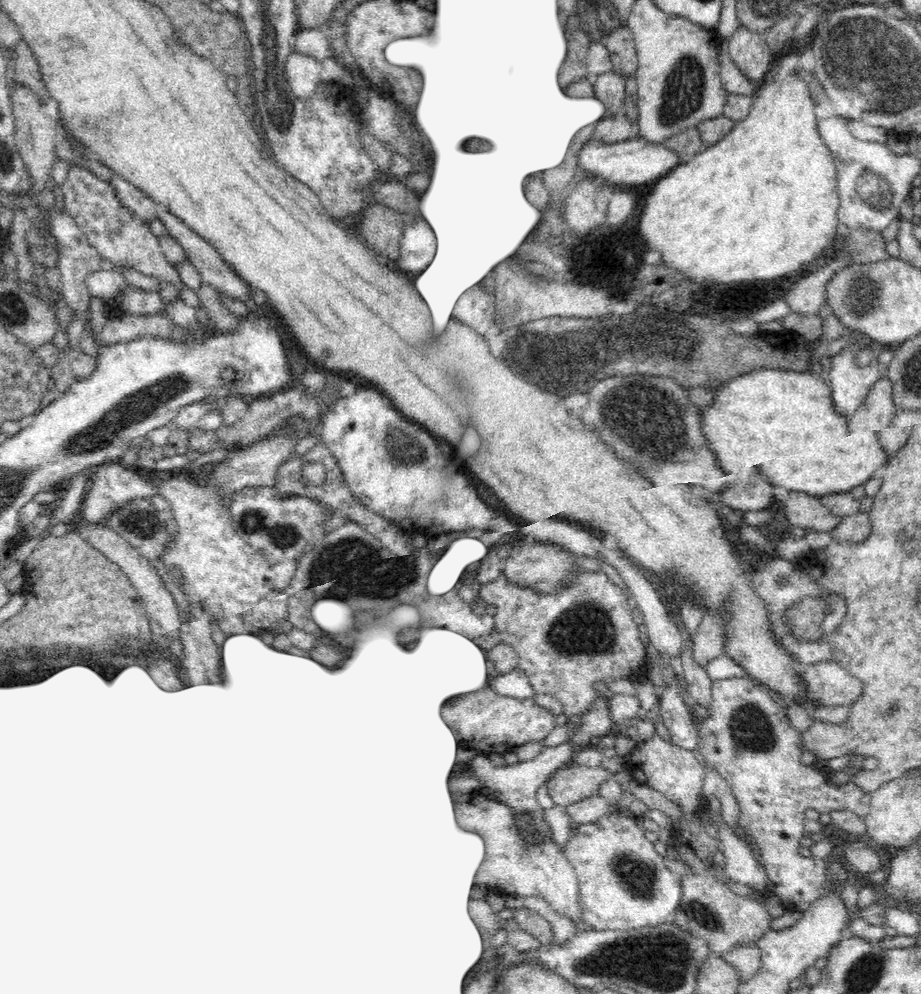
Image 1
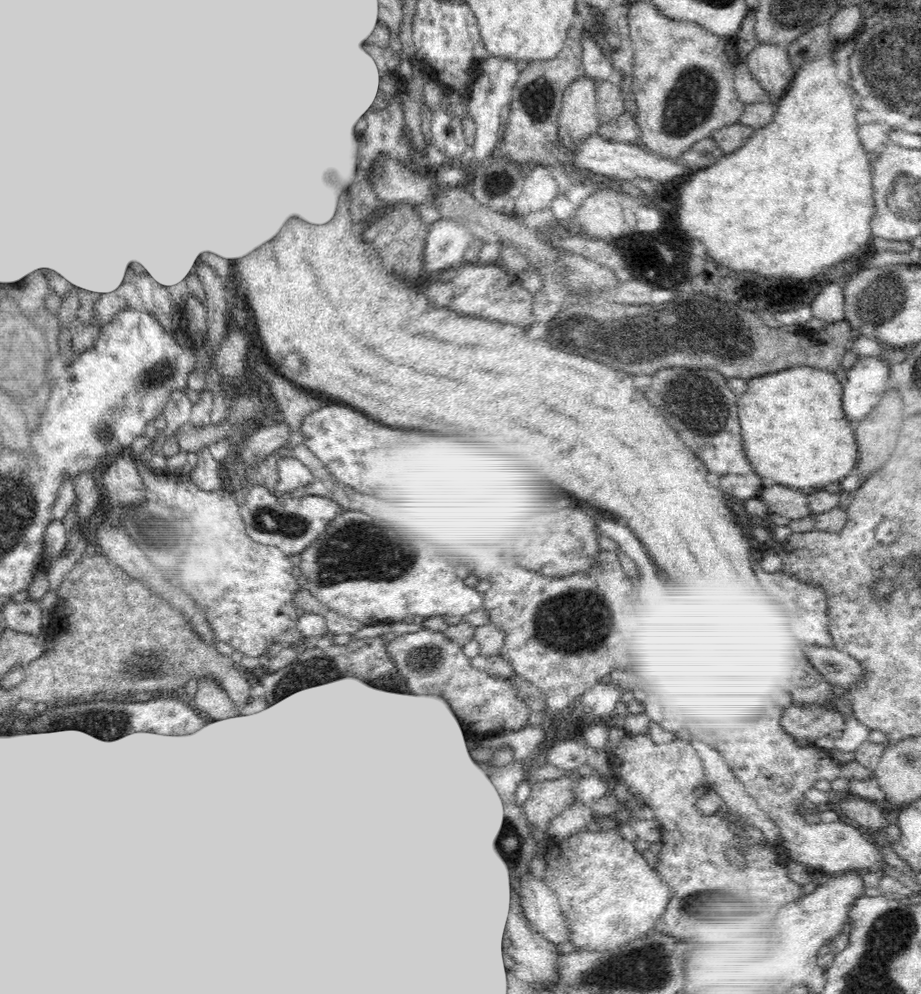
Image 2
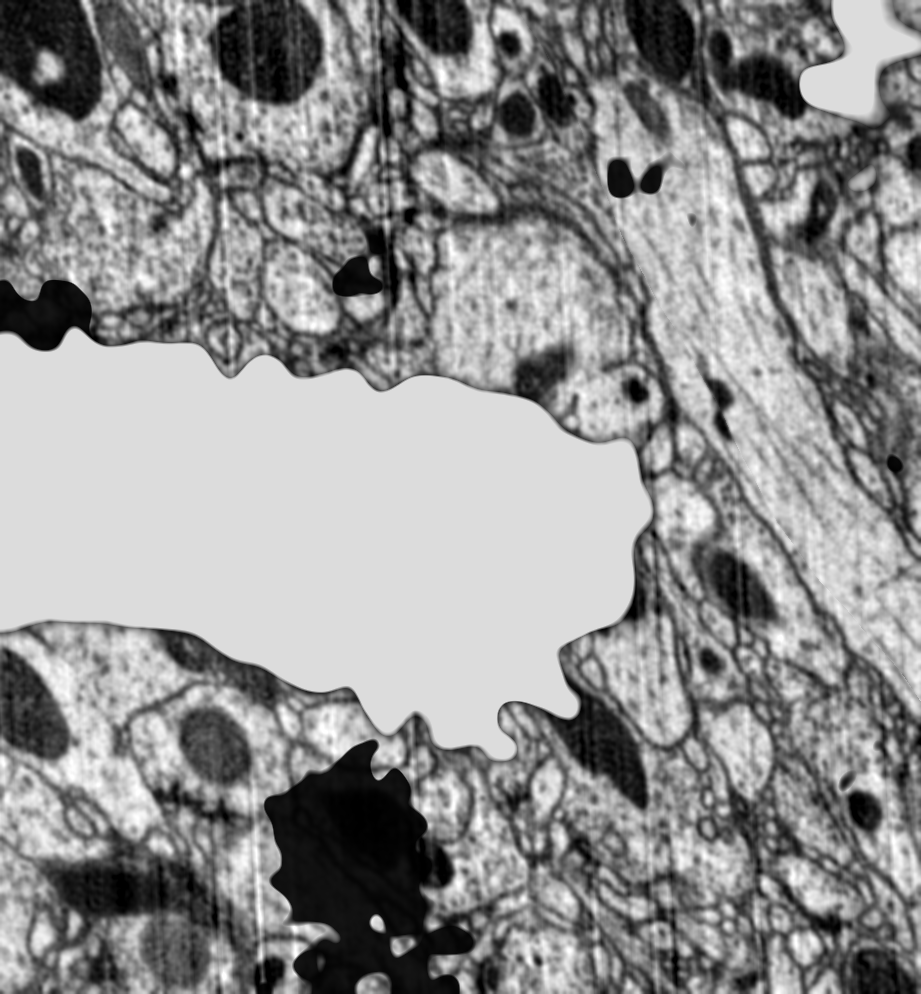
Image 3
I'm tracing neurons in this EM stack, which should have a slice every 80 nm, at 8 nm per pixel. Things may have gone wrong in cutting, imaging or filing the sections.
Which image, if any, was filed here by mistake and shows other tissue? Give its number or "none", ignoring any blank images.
3

